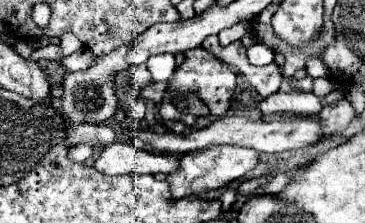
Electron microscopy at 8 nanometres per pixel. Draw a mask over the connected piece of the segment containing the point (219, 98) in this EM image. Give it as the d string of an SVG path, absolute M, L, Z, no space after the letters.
M196 47L196 49L188 49L182 53L184 55L184 63L178 65L168 81L168 89L166 89L166 95L164 99L160 101L160 115L164 121L180 121L184 125L192 125L198 121L196 115L190 115L188 111L180 109L174 101L176 99L186 99L188 95L196 95L198 99L202 99L208 107L210 107L210 113L220 117L224 115L230 105L232 105L232 95L234 95L234 89L236 89L236 73L224 63L220 61L218 57L214 57L210 51L202 49L202 47Z

